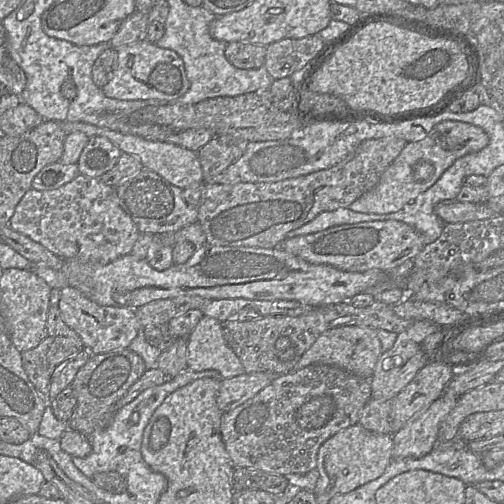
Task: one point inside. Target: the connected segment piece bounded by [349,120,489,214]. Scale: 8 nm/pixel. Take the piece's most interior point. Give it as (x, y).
(420, 164)

